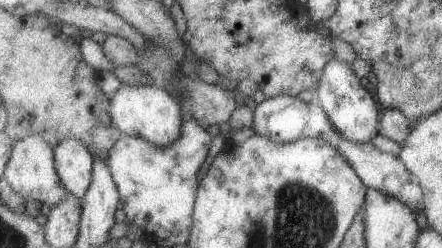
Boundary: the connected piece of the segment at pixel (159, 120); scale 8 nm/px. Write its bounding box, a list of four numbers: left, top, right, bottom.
[109,84,181,146]

